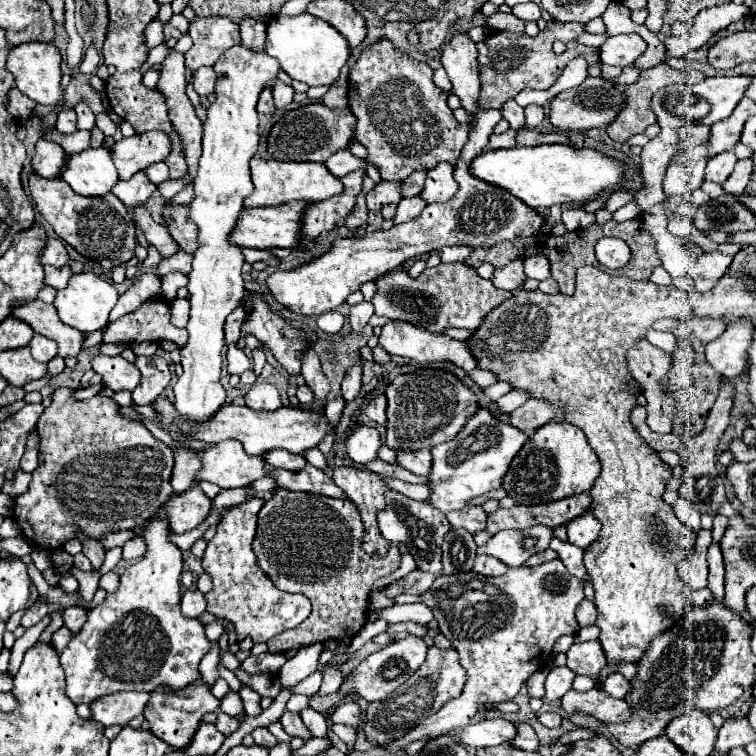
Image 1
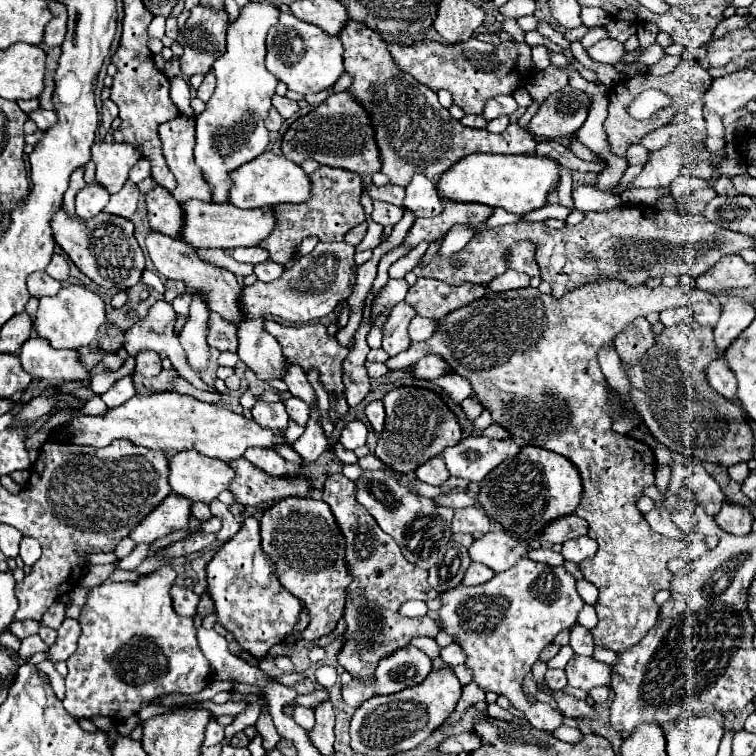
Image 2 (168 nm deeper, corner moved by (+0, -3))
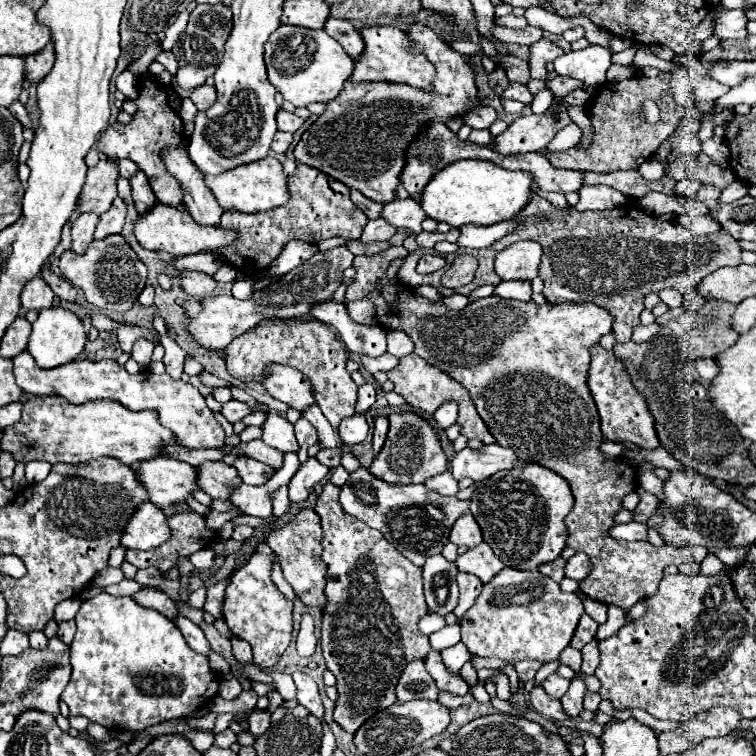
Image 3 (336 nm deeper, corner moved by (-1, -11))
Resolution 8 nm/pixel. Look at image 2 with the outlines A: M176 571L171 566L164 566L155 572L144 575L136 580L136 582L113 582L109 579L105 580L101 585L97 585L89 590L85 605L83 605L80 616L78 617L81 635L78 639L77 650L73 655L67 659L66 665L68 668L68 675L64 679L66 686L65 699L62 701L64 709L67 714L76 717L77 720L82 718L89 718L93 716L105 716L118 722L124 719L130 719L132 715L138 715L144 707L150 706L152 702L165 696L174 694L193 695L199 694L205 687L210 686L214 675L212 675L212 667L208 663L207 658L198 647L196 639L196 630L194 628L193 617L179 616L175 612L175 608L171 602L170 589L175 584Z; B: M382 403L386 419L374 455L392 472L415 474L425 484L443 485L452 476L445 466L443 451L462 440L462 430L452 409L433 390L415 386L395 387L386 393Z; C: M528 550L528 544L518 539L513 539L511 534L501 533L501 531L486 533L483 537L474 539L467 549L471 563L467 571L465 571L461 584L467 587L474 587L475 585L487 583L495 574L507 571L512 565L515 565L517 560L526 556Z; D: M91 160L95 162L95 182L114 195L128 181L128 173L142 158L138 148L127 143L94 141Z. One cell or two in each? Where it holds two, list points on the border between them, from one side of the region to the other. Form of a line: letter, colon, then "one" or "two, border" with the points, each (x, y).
A: one
B: two, border (441, 456), (437, 455), (429, 458), (414, 473)
C: two, border (471, 562), (479, 562), (489, 566), (496, 573)
D: one

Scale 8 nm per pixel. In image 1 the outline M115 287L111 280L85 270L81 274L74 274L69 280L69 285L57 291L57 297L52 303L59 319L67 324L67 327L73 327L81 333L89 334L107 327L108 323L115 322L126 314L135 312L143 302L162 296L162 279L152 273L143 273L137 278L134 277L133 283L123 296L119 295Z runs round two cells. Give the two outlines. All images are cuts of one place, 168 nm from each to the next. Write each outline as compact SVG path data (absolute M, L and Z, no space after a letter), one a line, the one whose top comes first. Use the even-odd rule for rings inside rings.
M85 270L81 274L74 274L69 280L69 285L57 291L57 297L52 303L59 319L67 324L67 327L89 334L108 326L109 315L120 296L115 287L111 280Z
M143 273L134 277L129 289L119 296L117 303L109 315L108 323L115 322L126 314L135 312L143 302L162 296L162 279L152 273Z

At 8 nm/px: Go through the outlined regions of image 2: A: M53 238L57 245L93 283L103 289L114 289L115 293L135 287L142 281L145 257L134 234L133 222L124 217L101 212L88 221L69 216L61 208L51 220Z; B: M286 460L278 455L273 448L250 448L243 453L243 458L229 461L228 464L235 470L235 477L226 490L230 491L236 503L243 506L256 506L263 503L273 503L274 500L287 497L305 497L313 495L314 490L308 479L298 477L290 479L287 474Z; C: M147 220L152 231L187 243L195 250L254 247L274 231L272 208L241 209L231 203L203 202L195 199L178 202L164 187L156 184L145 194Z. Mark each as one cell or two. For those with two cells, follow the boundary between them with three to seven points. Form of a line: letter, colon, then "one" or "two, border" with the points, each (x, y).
A: one
B: two, border (243, 458), (268, 474), (283, 477)
C: two, border (179, 202), (178, 205), (182, 210), (183, 216), (179, 231), (180, 239)

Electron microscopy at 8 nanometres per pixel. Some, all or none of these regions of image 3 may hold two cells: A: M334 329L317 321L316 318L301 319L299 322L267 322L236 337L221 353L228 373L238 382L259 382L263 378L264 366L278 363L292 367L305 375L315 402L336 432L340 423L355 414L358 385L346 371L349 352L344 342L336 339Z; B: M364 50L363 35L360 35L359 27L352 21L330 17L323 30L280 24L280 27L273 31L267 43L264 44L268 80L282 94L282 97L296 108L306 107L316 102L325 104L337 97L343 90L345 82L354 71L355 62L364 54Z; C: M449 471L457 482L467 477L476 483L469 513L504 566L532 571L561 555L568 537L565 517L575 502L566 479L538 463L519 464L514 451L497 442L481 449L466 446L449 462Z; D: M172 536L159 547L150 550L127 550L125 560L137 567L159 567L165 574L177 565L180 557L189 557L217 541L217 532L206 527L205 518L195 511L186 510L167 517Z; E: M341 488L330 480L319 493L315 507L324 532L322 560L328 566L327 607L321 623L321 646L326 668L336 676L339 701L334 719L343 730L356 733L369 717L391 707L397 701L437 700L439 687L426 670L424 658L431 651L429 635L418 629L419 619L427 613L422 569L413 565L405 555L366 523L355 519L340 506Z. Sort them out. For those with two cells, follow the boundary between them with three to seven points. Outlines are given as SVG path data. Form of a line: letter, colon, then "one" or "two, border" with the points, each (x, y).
A: one
B: two, border (323, 30), (339, 44), (354, 62)
C: two, border (518, 464), (511, 468), (499, 470), (476, 483)
D: one
E: two, border (422, 660), (412, 660), (401, 671), (394, 688), (397, 699)

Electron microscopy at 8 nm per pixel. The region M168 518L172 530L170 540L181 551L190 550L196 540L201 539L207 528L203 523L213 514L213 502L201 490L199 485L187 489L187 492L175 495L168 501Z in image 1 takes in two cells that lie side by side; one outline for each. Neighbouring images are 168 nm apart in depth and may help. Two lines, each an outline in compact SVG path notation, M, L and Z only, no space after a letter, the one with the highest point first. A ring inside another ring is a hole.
M199 485L187 489L187 492L175 495L168 501L168 518L172 533L184 534L196 529L209 520L213 514L213 502L201 490Z
M202 523L196 529L193 529L192 531L186 532L184 534L172 533L172 537L170 537L170 540L174 542L175 545L178 545L178 548L180 548L181 551L190 550L191 546L195 544L195 541L203 537L206 530L208 529L203 528Z

